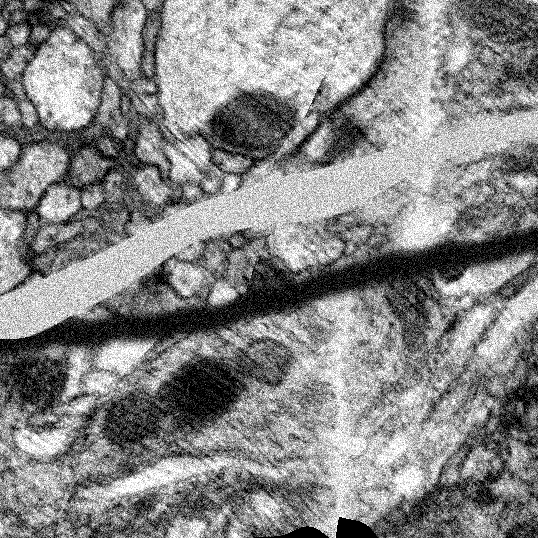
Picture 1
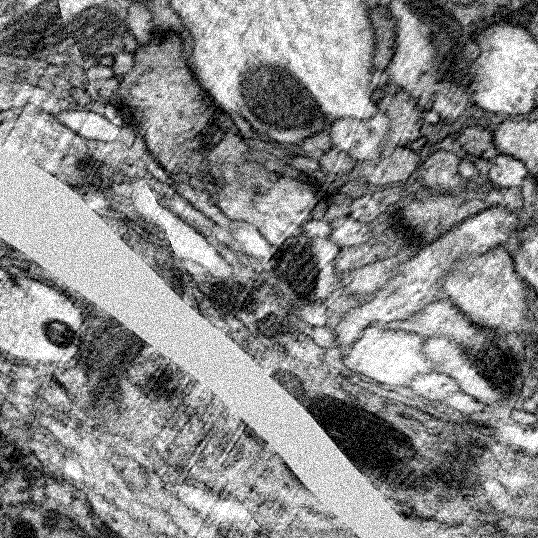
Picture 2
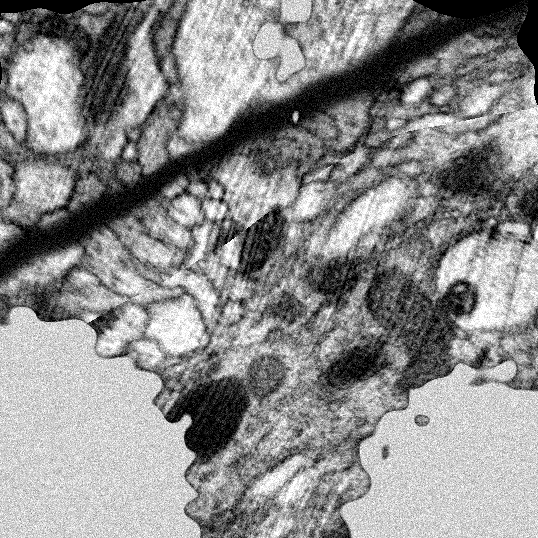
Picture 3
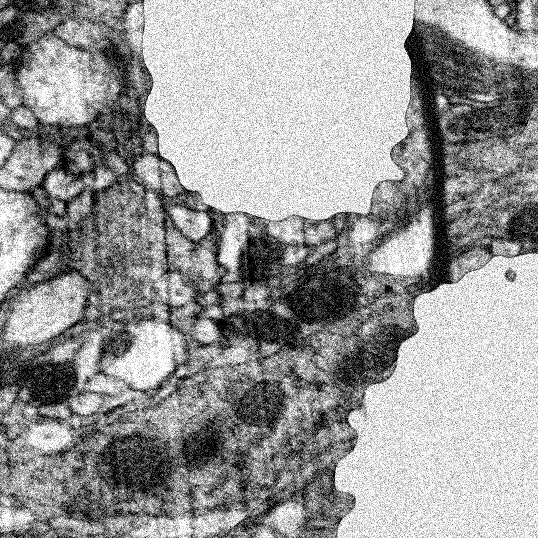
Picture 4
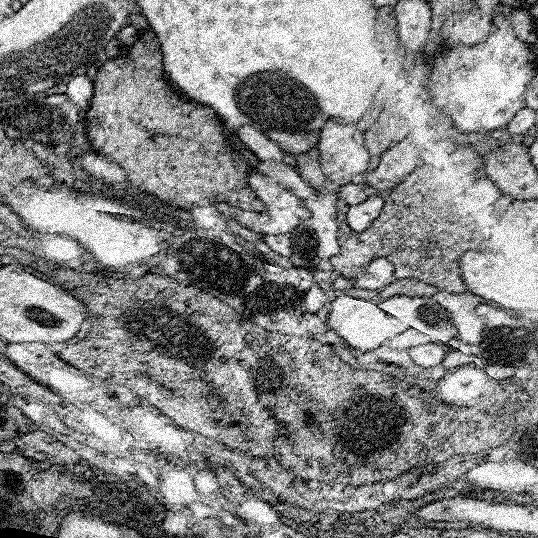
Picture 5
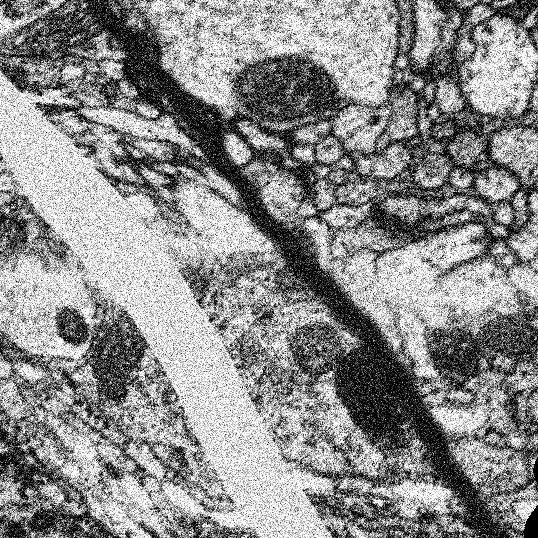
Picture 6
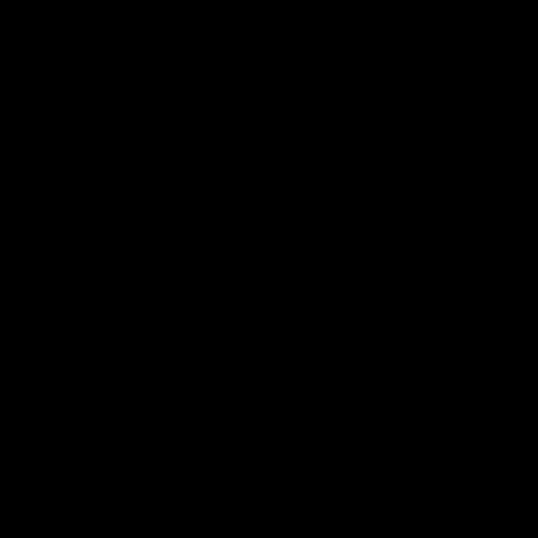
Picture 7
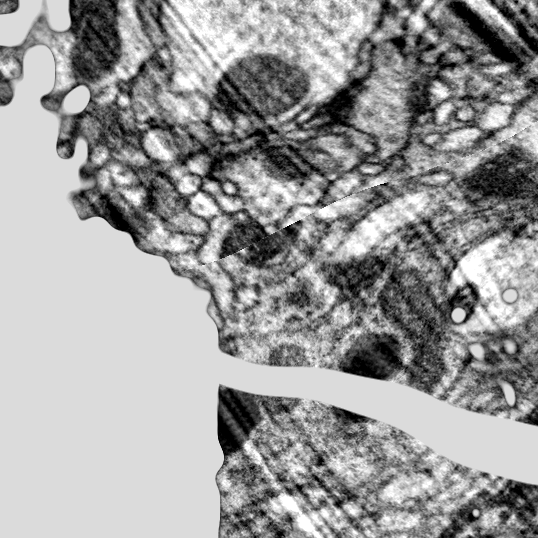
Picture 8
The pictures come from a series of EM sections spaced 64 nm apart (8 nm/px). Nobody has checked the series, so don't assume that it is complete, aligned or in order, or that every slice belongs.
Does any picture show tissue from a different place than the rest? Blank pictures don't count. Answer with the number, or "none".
none

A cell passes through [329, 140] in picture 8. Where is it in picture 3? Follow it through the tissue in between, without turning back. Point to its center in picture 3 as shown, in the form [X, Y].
[311, 149]

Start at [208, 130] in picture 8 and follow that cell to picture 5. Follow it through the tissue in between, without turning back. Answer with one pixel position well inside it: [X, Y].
[308, 168]

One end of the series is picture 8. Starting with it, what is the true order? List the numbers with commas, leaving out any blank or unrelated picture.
8, 3, 2, 6, 1, 4, 5

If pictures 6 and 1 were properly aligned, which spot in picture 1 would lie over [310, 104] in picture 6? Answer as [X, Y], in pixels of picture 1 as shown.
[231, 133]

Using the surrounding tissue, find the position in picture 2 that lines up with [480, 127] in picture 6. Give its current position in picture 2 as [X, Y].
[487, 121]

